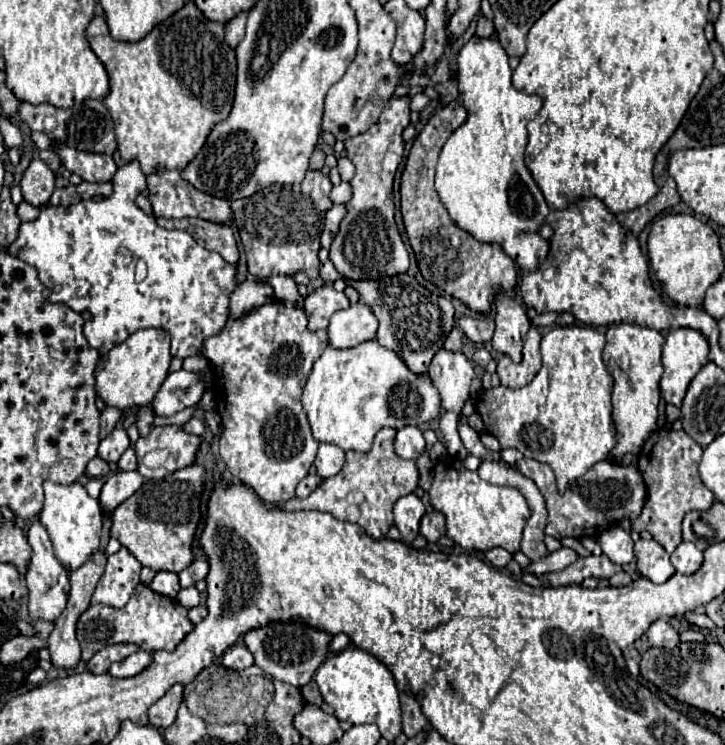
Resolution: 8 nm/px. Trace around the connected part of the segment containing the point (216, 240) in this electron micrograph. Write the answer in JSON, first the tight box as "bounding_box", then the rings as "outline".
{"bounding_box":[173,219,239,263],"outline":[[[181,219],[181,221],[173,221],[173,227],[189,231],[201,247],[217,251],[227,263],[237,263],[239,259],[237,241],[229,225],[221,225],[205,219]]]}

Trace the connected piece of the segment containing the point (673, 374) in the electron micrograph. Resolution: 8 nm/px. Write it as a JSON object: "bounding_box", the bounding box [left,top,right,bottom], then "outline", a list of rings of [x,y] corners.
{"bounding_box":[661,329,707,407],"outline":[[[675,329],[667,333],[663,347],[661,395],[667,403],[681,407],[691,379],[707,363],[707,339],[695,329]]]}

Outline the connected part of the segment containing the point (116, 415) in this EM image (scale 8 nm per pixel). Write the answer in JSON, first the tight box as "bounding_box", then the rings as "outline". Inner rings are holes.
{"bounding_box":[101,407,123,439],"outline":[[[105,407],[101,411],[101,439],[107,437],[115,429],[117,421],[121,419],[121,415],[123,415],[123,411],[117,409],[117,407]]]}

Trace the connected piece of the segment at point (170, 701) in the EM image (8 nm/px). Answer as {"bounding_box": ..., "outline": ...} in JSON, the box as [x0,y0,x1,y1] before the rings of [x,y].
{"bounding_box":[149,683,183,729],"outline":[[[183,683],[173,685],[151,709],[149,709],[149,723],[157,729],[167,729],[177,719],[177,709],[183,701]]]}

